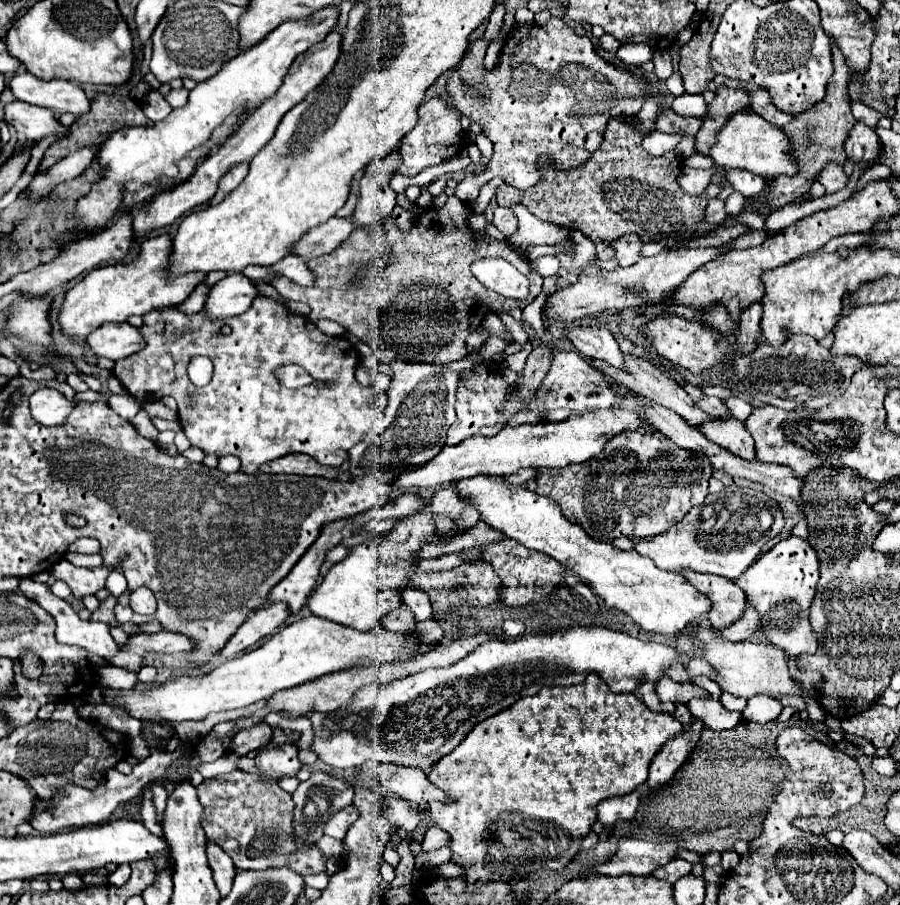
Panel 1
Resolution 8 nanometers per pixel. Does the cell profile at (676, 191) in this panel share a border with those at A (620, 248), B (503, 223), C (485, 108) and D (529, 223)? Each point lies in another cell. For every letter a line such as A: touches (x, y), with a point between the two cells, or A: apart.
A: touches (632, 233)
B: touches (504, 206)
C: touches (553, 168)
D: touches (540, 218)

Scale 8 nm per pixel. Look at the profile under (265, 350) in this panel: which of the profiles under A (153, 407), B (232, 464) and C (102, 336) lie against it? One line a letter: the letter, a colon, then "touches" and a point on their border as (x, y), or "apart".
A: touches (151, 400)
B: touches (235, 456)
C: touches (138, 350)

